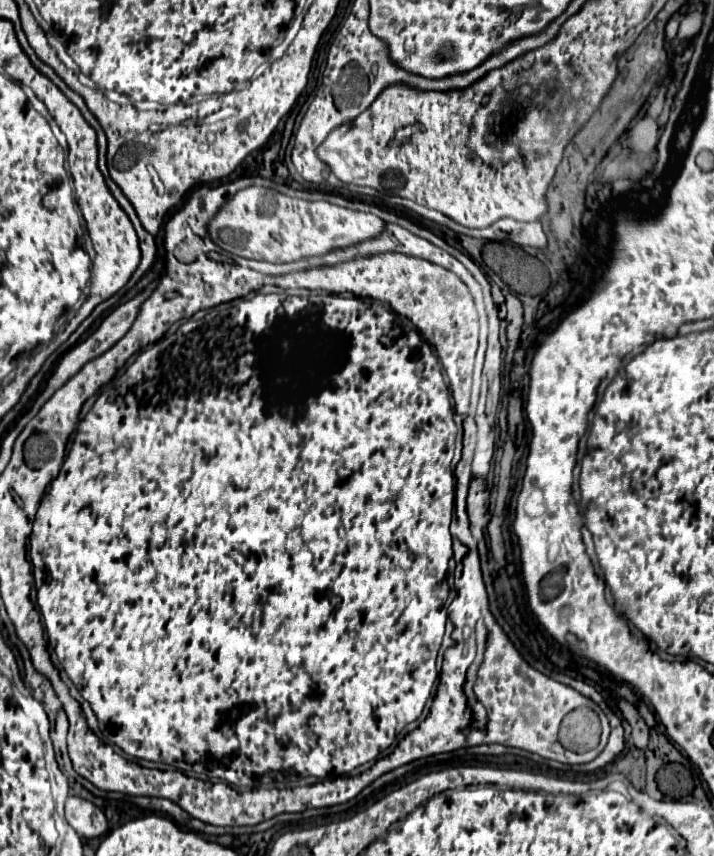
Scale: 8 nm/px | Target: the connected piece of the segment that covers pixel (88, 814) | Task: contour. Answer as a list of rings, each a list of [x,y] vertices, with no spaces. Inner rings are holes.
[[[71,796],[65,802],[65,818],[75,828],[81,838],[99,838],[107,832],[107,818],[105,814],[91,802]]]

